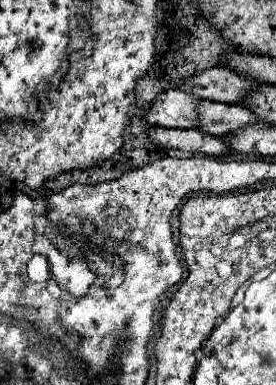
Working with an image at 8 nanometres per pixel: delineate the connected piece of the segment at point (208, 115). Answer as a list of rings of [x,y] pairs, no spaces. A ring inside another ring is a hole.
[[[201,100],[201,122],[197,128],[211,136],[225,136],[237,128],[257,124],[257,116],[239,104],[221,104]]]

